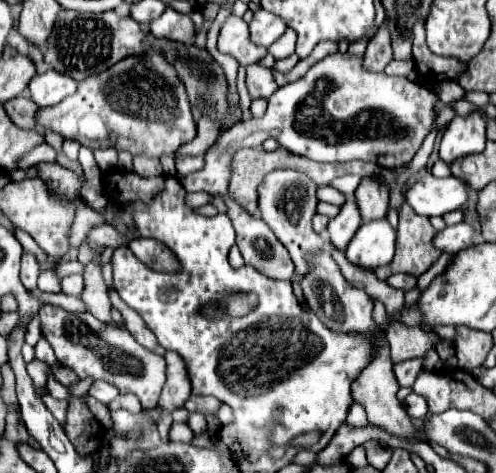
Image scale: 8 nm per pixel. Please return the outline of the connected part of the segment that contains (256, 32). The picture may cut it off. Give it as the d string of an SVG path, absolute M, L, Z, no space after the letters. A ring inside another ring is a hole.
M263 9L257 11L253 21L249 23L251 41L255 45L261 45L261 47L269 47L271 43L275 43L285 33L285 29L287 27L279 17L275 17L275 15L271 15L271 13L263 11Z

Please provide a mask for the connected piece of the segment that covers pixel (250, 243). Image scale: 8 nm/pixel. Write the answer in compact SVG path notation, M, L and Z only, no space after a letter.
M225 199L227 205L227 215L235 227L237 233L237 247L245 259L245 265L253 265L257 271L263 271L263 275L271 277L271 279L291 279L295 265L289 257L289 251L283 247L283 243L279 243L279 239L275 239L275 235L271 235L271 229L253 215L247 215L247 211L243 211L239 205L233 203L233 199Z

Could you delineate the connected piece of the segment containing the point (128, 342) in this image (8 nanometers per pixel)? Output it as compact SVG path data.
M45 305L39 311L43 335L51 343L61 365L73 369L79 379L103 379L119 389L119 393L133 393L145 409L153 407L159 391L165 385L165 359L141 347L127 329L103 325L91 313L69 313L61 307Z

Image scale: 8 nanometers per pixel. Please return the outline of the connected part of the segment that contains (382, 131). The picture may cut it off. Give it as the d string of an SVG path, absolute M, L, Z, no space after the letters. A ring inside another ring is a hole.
M333 53L321 61L317 61L305 77L279 87L268 99L267 111L261 119L251 119L241 125L233 125L229 131L219 135L214 144L207 150L205 165L195 175L189 175L185 181L187 191L205 191L209 195L228 194L231 179L231 160L239 149L245 149L247 143L263 143L273 137L281 143L281 147L309 157L313 161L335 163L335 161L373 161L381 167L399 167L413 159L419 151L423 139L435 129L435 105L439 97L435 91L429 91L405 77L389 77L385 73L363 71L361 57L351 57L349 53Z

